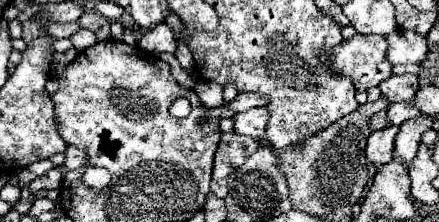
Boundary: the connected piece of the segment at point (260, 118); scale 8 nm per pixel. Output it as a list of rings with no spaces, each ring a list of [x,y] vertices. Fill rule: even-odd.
[[[251,108],[247,112],[235,114],[235,118],[233,118],[235,128],[233,130],[237,134],[261,140],[261,136],[265,134],[267,120],[269,120],[269,110],[267,108]]]

